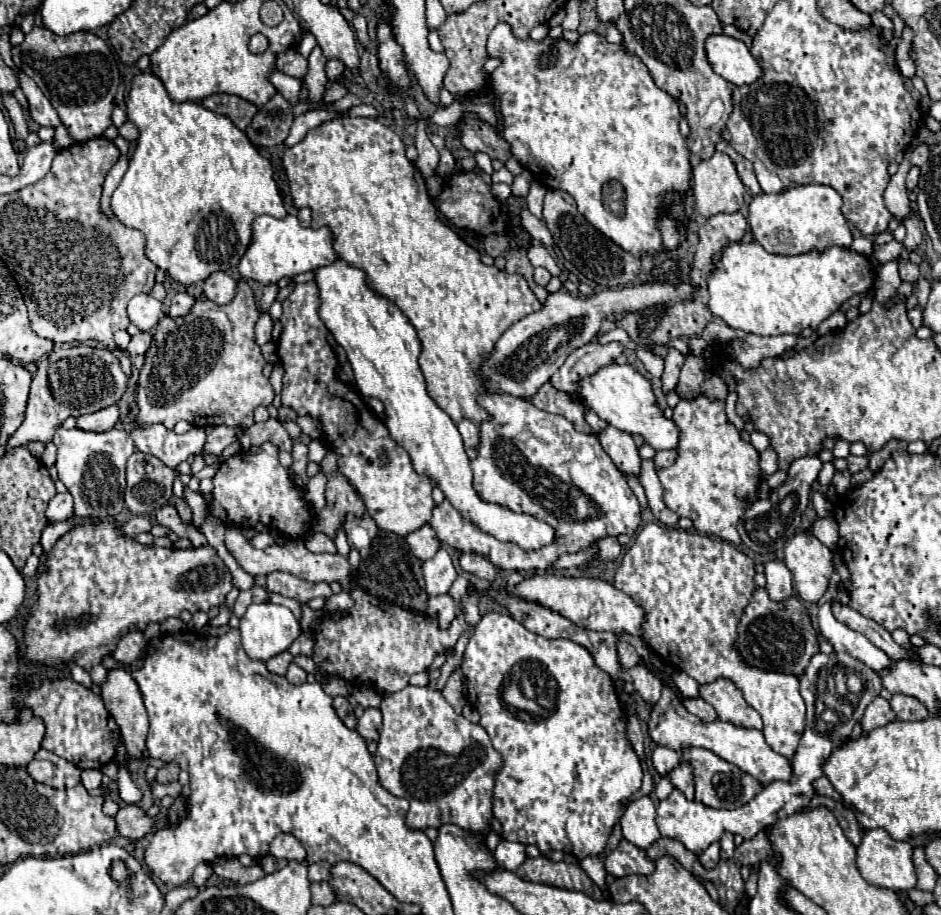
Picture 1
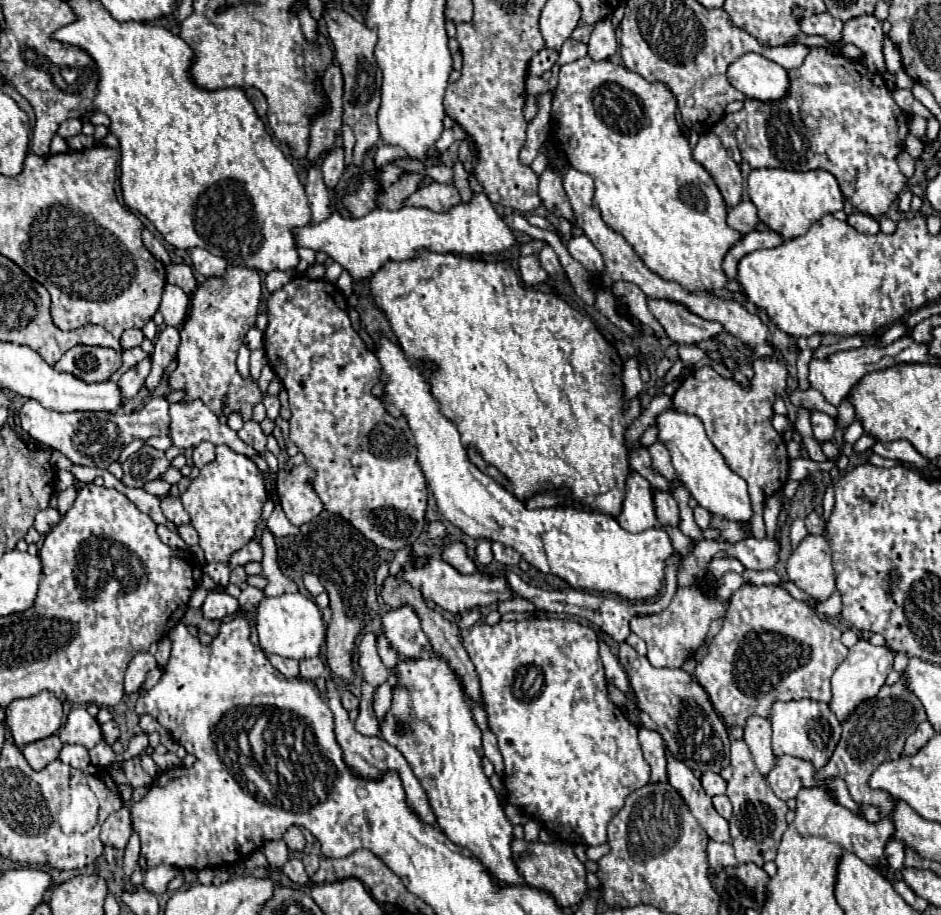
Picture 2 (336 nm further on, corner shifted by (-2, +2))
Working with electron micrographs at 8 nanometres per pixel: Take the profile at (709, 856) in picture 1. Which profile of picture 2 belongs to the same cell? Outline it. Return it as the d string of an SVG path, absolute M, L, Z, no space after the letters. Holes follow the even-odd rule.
M710 841L708 843L708 863L714 871L714 877L726 869L726 867L734 867L738 861L734 857L734 849L730 843L718 843L718 841Z

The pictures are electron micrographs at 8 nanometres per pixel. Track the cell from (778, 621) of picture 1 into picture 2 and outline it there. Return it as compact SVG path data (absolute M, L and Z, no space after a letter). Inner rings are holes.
M744 583L730 597L724 625L714 635L708 653L694 671L694 677L706 689L716 713L724 719L728 727L744 727L750 715L760 715L768 719L772 703L776 701L812 699L830 703L830 677L848 653L848 649L840 641L840 635L840 629L836 629L828 621L822 621L808 603L796 601L784 587Z

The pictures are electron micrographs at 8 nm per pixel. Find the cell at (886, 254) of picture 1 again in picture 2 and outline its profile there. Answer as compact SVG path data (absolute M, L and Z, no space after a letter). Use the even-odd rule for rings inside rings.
M854 211L848 215L848 225L852 225L858 233L868 233L868 235L874 235L880 231L878 227L878 221L866 213L860 213L860 211Z

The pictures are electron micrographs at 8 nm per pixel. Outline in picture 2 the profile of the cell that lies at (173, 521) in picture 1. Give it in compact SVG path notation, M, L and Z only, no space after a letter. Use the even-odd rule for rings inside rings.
M166 495L162 499L162 513L166 515L168 521L172 521L174 525L188 525L190 523L190 515L184 511L182 503L178 497L170 497Z

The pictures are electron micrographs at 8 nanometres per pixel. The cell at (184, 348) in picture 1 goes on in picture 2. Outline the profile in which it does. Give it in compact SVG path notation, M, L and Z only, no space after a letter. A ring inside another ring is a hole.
M228 265L226 273L222 277L208 277L196 289L196 293L192 297L192 307L190 307L188 319L182 323L182 331L180 331L178 367L170 375L172 389L186 389L188 391L184 401L202 399L216 415L220 415L220 413L228 415L232 409L240 409L240 413L244 413L244 421L248 421L252 417L252 407L258 401L262 401L262 393L254 381L246 381L240 377L240 373L236 371L236 355L242 345L242 337L256 321L258 303L260 303L260 289L262 289L262 283L260 283L258 271L248 269L248 267L236 267L236 265ZM224 395L228 395L226 407L222 407Z

